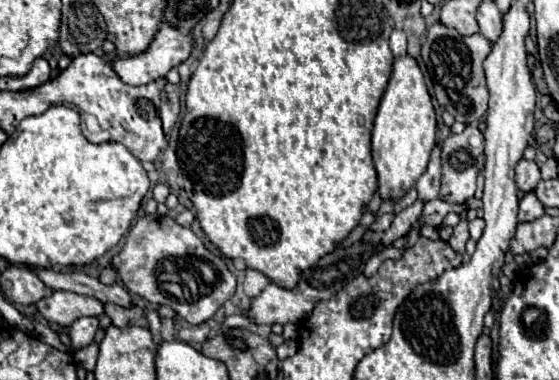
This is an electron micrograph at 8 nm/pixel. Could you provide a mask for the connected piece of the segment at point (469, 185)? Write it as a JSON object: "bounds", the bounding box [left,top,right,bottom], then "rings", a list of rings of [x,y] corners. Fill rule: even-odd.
{"bounds":[440,126,486,202],"rings":[[[466,126],[466,130],[458,136],[448,136],[442,144],[442,190],[440,198],[446,202],[466,202],[476,192],[476,176],[482,170],[486,160],[484,154],[484,134],[478,126]]]}

